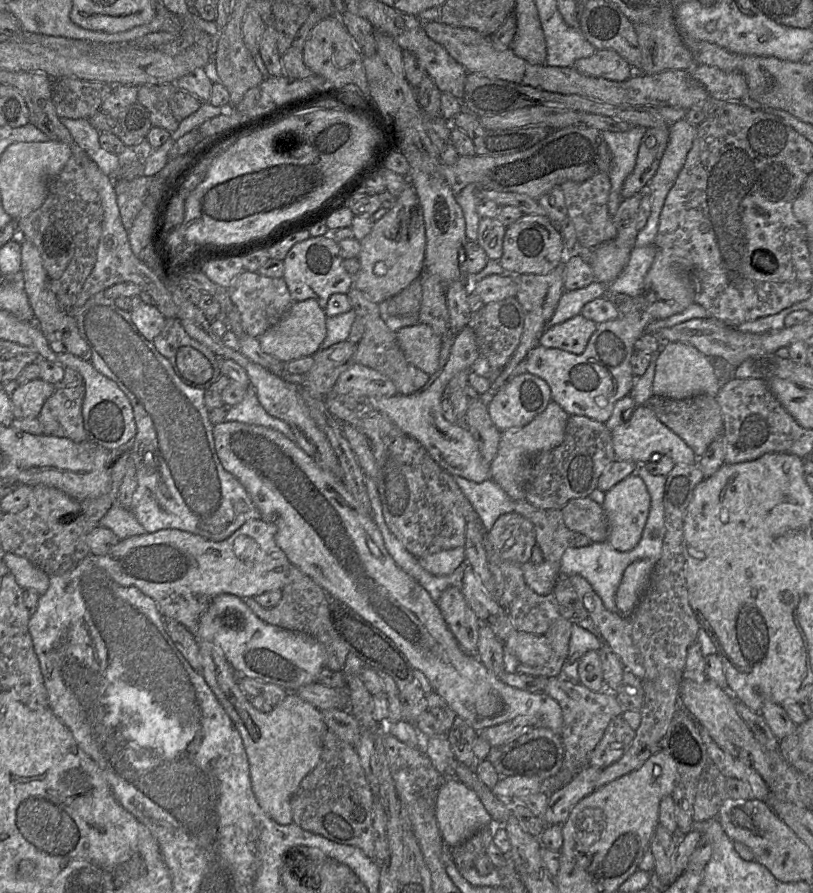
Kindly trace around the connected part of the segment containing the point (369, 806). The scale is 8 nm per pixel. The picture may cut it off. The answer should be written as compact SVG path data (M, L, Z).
M326 730L317 766L300 782L291 798L292 820L304 830L334 842L357 847L376 860L373 838L374 797L360 763L356 746Z

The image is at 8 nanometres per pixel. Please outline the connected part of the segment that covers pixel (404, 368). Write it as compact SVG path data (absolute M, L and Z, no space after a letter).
M354 286L347 293L347 297L352 309L358 318L363 320L365 326L362 338L357 343L354 364L361 364L387 376L394 383L398 394L411 395L420 392L428 382L430 375L407 361L398 344L396 333L392 332L381 318L378 304L368 299Z

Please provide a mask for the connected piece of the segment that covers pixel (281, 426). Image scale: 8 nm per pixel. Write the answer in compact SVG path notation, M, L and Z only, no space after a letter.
M253 387L246 390L243 401L232 406L225 416L224 422L237 421L249 425L265 426L284 434L288 439L295 441L290 426L276 417L268 414L259 402Z

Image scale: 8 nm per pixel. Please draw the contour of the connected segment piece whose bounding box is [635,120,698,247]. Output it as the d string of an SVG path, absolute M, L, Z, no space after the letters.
M686 120L678 121L669 127L668 145L655 175L645 190L651 199L650 216L646 226L637 234L635 247L654 245L666 197L675 184L697 135L698 127Z

